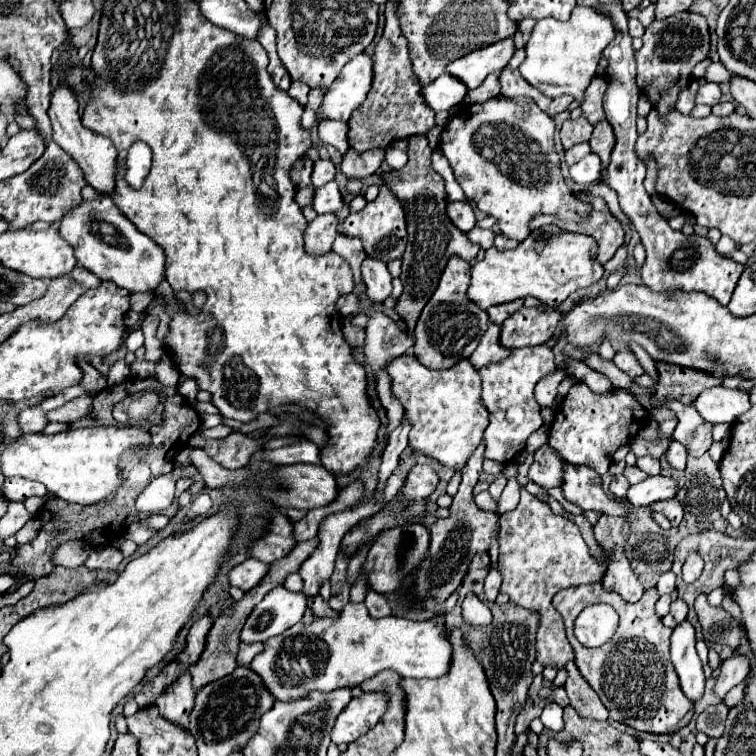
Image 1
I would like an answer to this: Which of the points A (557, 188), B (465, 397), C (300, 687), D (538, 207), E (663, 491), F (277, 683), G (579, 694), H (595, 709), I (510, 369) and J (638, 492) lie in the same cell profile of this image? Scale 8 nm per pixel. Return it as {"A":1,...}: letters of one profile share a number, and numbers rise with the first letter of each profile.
{"A":1,"B":2,"C":3,"D":1,"E":4,"F":3,"G":5,"H":5,"I":6,"J":4}

